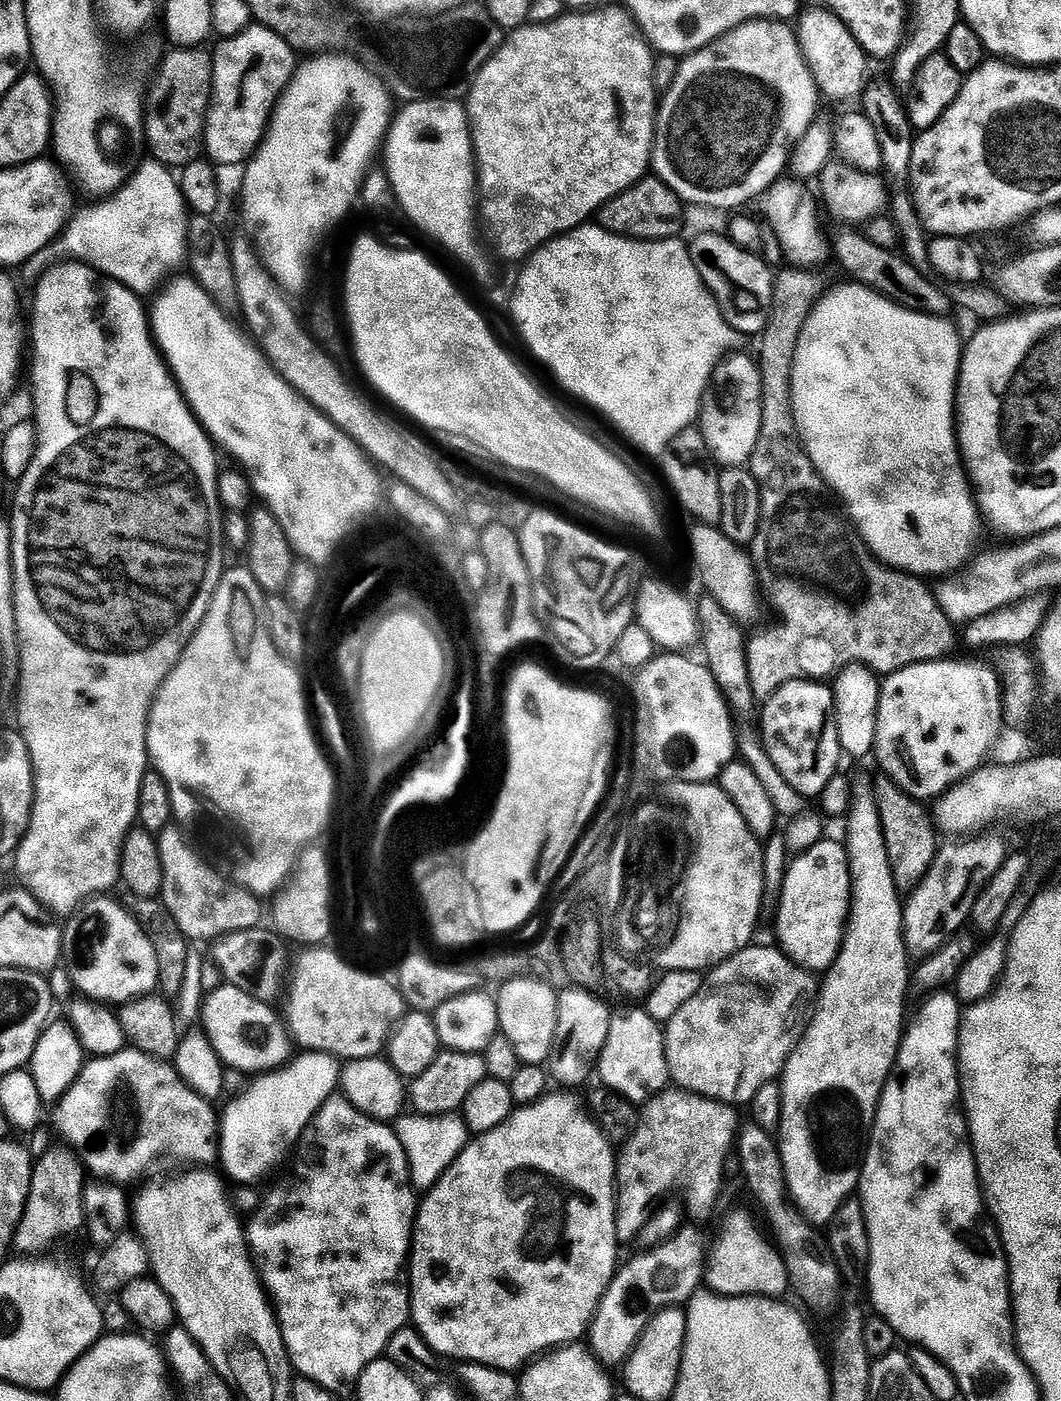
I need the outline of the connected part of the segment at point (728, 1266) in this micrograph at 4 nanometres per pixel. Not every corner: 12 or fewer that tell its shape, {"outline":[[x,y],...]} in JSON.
{"outline":[[748,1212],[707,1253],[717,1296],[784,1298],[780,1249]]}

